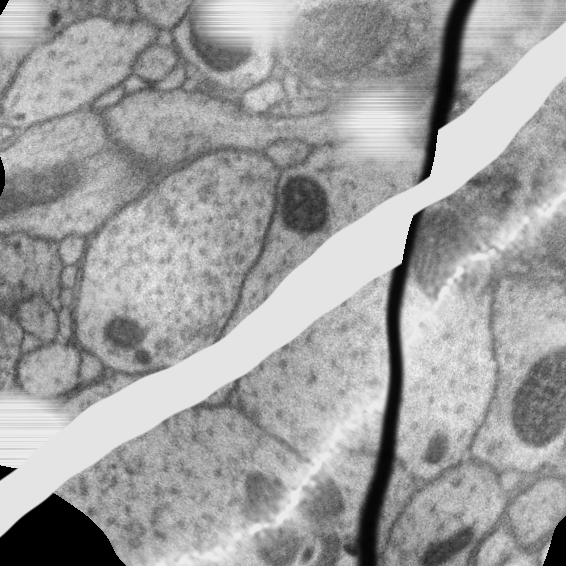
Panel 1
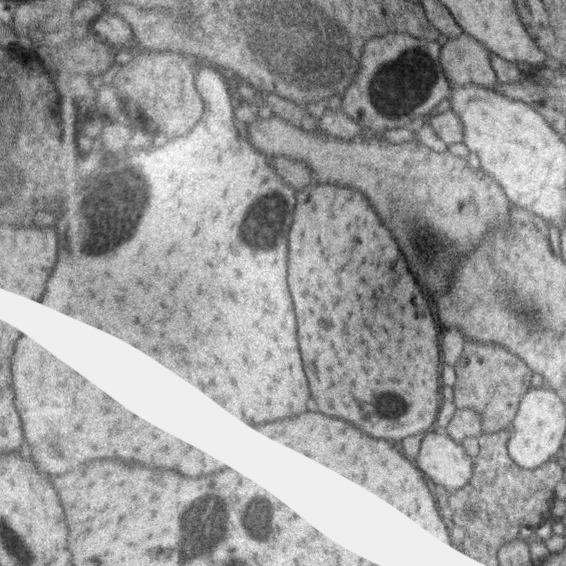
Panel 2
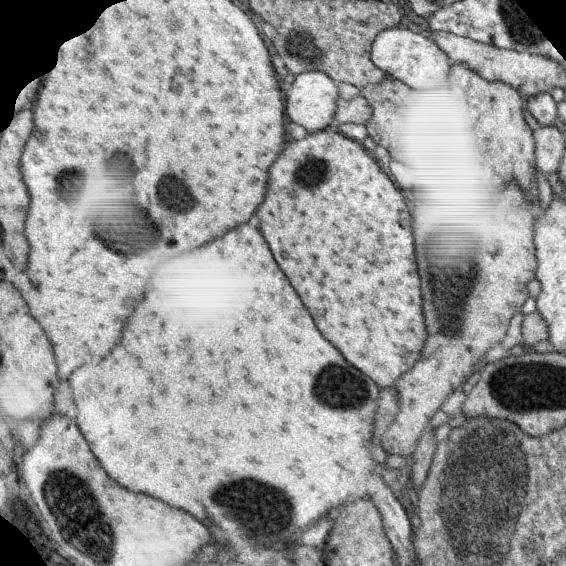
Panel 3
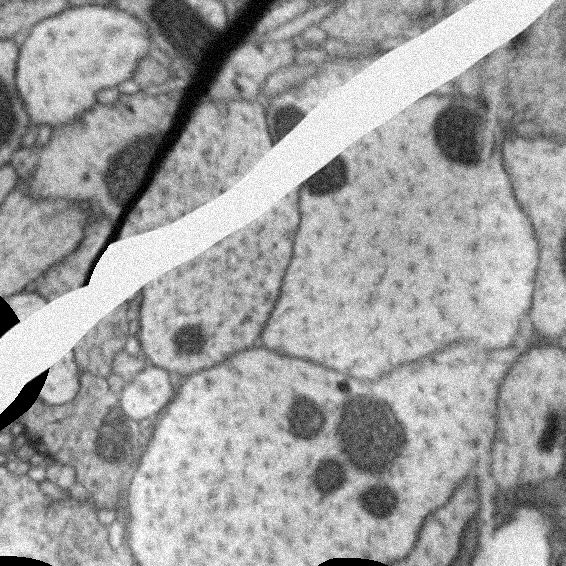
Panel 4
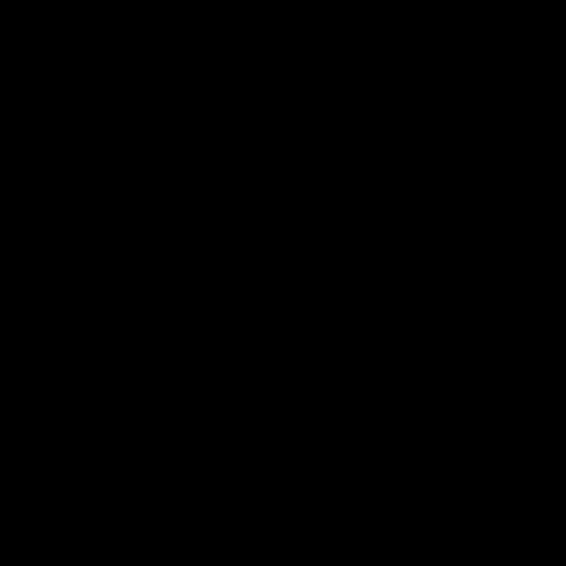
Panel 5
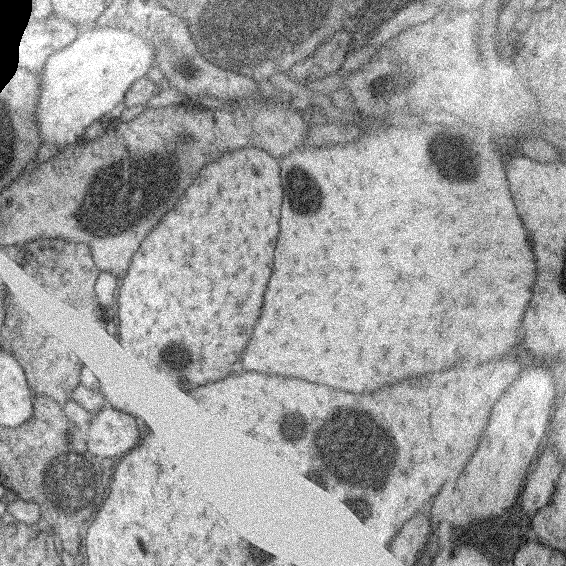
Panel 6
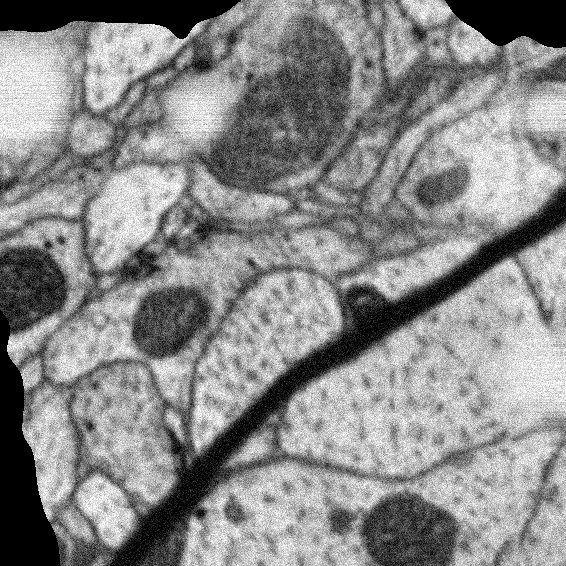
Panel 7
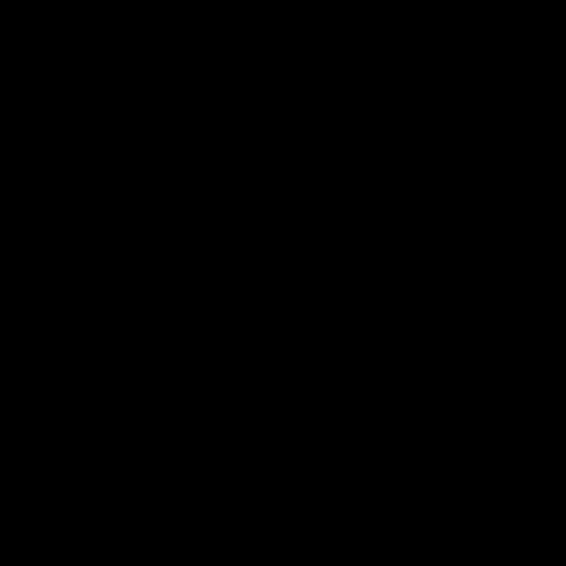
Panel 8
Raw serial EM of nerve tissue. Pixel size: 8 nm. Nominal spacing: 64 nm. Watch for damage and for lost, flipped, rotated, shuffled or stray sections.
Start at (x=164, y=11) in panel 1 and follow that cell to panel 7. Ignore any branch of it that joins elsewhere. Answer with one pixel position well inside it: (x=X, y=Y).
(x=87, y=135)

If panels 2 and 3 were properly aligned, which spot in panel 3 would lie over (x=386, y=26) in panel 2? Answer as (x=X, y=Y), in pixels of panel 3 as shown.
(x=561, y=439)

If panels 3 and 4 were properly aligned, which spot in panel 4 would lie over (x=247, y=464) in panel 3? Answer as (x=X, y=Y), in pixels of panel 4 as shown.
(x=432, y=166)

